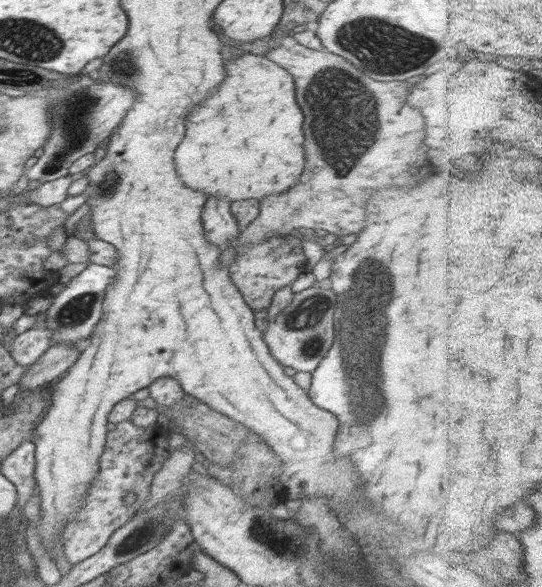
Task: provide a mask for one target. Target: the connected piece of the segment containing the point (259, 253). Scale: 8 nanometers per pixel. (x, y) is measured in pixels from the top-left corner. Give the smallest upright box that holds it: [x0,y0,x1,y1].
[229,236,306,312]

